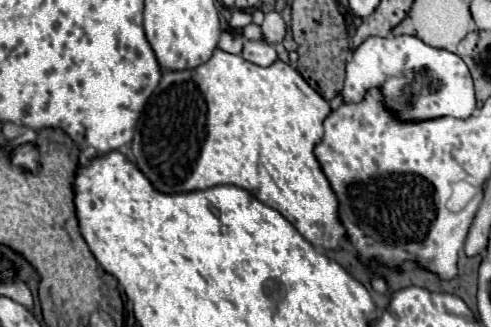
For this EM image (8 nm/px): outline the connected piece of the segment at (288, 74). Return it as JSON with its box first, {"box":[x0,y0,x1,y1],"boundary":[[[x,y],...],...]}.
{"box":[133,48,345,248],"boundary":[[[217,48],[205,64],[193,70],[163,72],[161,86],[155,88],[137,122],[133,156],[141,172],[159,192],[175,194],[233,184],[281,212],[281,216],[311,244],[319,248],[337,248],[345,238],[345,230],[337,220],[337,198],[313,156],[313,146],[323,136],[323,120],[329,112],[329,102],[289,64],[275,60],[271,66],[263,68],[247,62],[239,54]]]}

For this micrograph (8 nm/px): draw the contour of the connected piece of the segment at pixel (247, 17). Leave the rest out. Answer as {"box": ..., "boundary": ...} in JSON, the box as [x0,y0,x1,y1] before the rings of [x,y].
{"box":[228,9,252,29],"boundary":[[[236,9],[232,13],[228,25],[232,29],[242,29],[251,22],[252,22],[252,15],[250,12]]]}

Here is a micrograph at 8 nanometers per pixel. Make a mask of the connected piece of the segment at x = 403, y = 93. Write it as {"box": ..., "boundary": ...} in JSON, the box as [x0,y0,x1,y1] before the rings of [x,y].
{"box":[343,36,475,120],"boundary":[[[369,36],[351,56],[347,62],[347,76],[343,86],[343,102],[359,102],[369,88],[381,88],[383,100],[389,110],[395,110],[403,120],[427,120],[439,116],[453,116],[453,118],[469,118],[475,112],[475,94],[473,94],[473,80],[465,62],[447,50],[439,50],[427,46],[417,36]]]}

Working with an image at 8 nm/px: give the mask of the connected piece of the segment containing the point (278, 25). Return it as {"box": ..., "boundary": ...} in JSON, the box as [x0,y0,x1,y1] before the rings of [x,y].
{"box":[261,10,287,44],"boundary":[[[277,10],[265,14],[265,20],[261,24],[261,30],[263,30],[263,36],[265,36],[265,42],[271,42],[271,44],[277,44],[283,40],[285,32],[287,32],[287,26],[285,26],[285,20],[281,18],[281,14]]]}

